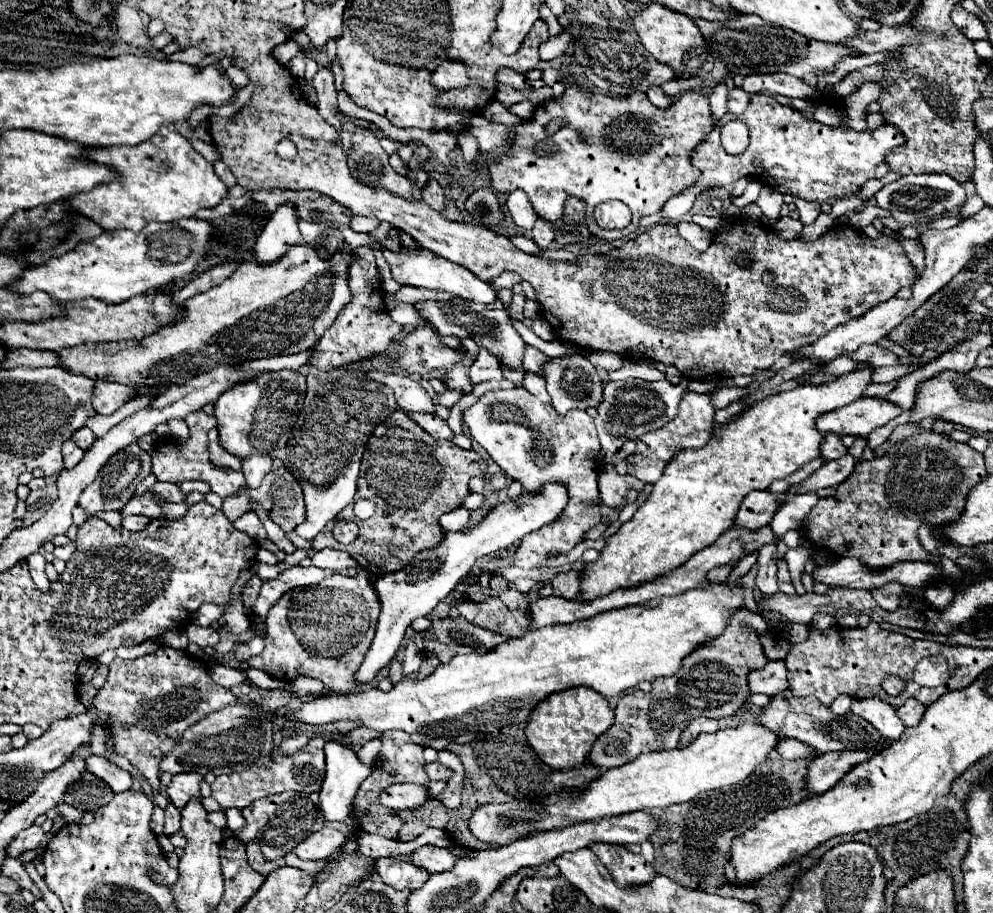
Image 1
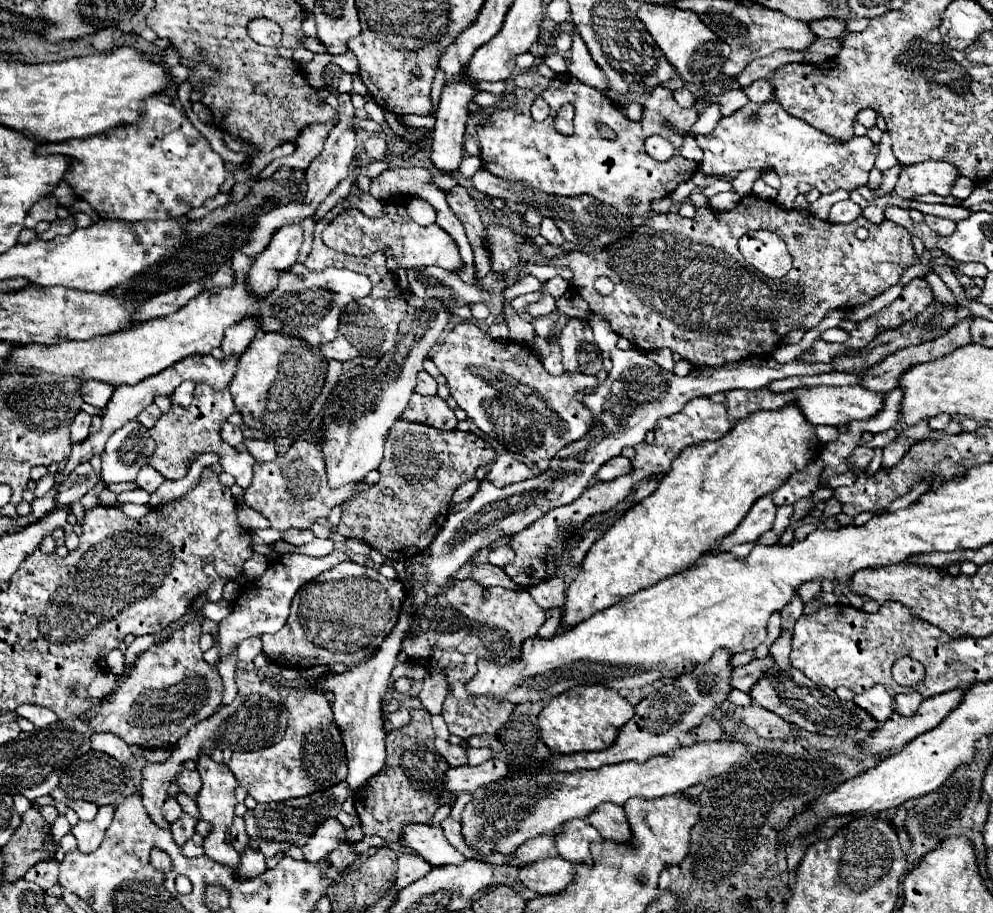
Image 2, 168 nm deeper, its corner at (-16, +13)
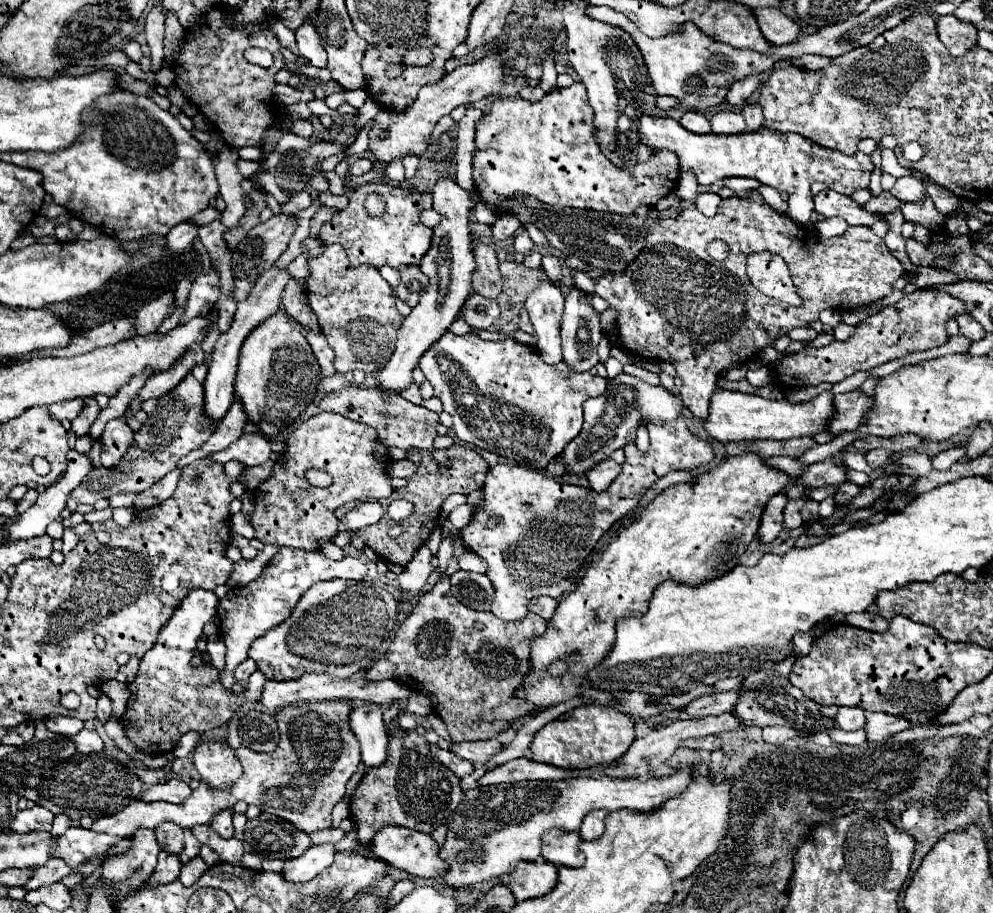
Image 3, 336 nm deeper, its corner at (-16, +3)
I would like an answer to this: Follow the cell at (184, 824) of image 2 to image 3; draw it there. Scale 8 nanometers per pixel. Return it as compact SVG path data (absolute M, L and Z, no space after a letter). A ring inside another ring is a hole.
M160 851L158 855L158 865L156 871L150 875L148 885L164 885L164 883L172 883L178 875L180 875L180 857L178 855L170 855L166 851Z

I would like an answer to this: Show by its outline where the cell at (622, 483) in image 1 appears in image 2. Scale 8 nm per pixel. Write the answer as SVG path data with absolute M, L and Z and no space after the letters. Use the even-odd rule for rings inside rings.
M620 455L620 457L614 457L612 461L608 461L608 463L602 465L602 469L598 471L598 479L600 481L614 481L616 477L630 475L630 473L632 473L630 459L626 459L624 455Z

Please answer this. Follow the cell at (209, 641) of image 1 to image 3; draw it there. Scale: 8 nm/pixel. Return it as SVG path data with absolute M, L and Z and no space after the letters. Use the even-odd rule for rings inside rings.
M282 547L270 563L264 567L262 575L244 585L234 587L218 601L218 619L222 637L226 641L228 653L226 653L226 669L220 673L220 679L226 689L232 689L236 683L234 669L238 663L242 663L248 657L248 647L254 641L254 637L262 637L264 631L270 631L272 627L280 625L284 619L290 617L292 609L296 607L298 599L318 581L330 581L330 579L352 579L362 581L366 577L366 565L356 557L346 557L342 561L332 561L324 557L320 551L304 551L304 549L290 549Z

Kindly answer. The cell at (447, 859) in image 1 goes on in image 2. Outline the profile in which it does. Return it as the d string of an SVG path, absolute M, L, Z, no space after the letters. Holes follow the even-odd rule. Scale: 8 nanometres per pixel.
M406 825L402 835L406 837L408 847L422 855L430 865L456 865L464 861L464 855L444 837L442 827Z

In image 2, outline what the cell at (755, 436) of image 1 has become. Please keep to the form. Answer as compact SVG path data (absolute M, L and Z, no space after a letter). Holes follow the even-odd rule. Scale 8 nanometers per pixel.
M796 403L778 411L752 413L744 421L738 421L720 441L704 441L704 445L692 445L672 461L672 469L662 477L658 489L628 509L588 551L576 579L570 583L564 605L564 627L574 627L588 619L596 611L602 611L624 597L648 589L662 577L670 577L682 569L694 565L708 549L714 551L718 541L732 533L746 517L758 497L774 493L790 473L804 469L808 461L816 457L820 441L816 427L804 419L804 413Z

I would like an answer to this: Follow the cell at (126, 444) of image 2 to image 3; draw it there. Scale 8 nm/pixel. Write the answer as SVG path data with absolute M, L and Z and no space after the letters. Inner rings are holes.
M112 419L106 423L102 433L100 461L104 467L114 467L124 457L128 445L134 441L132 429L122 419Z

